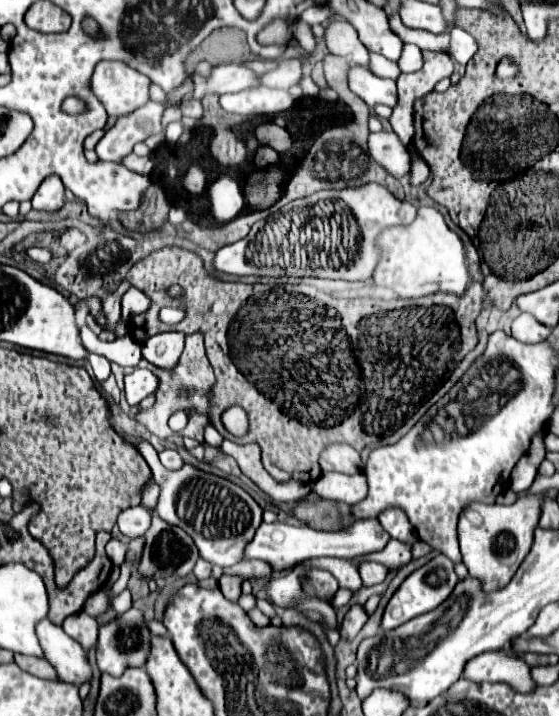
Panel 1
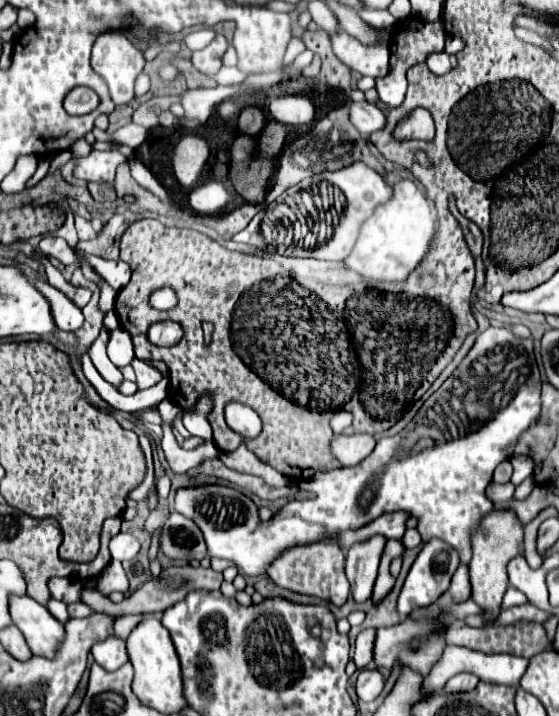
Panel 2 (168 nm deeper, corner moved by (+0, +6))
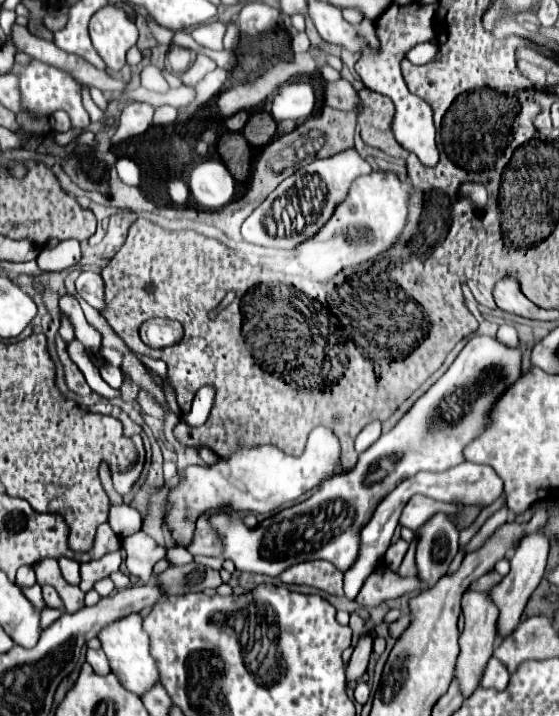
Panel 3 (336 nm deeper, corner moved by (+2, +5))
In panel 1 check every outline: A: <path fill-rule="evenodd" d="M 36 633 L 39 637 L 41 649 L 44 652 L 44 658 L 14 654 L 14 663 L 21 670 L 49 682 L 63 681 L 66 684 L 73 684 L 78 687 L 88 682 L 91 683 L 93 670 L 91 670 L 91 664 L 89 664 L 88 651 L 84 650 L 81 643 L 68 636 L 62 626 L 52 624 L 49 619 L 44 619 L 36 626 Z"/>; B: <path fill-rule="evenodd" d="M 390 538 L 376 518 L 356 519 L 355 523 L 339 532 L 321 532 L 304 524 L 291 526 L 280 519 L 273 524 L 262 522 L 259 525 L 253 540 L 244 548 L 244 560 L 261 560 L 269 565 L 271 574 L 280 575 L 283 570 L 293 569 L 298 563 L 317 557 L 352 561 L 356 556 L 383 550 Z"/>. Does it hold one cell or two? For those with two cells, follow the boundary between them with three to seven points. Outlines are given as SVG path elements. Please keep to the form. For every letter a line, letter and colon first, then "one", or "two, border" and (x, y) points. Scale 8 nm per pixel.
A: two, border (43, 658), (54, 667), (60, 680)
B: one

